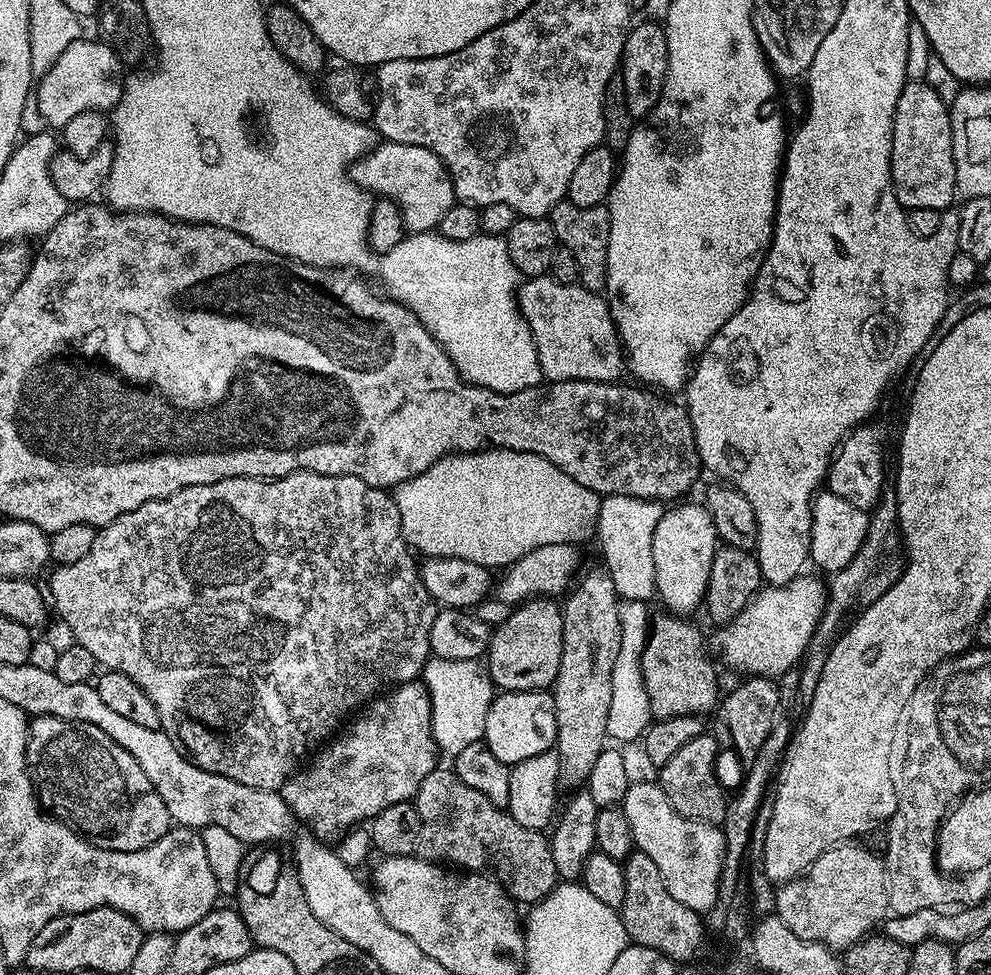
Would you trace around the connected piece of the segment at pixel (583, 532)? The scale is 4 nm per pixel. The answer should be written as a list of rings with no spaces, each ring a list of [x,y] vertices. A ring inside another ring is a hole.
[[[485,450],[475,454],[445,456],[444,459],[434,462],[434,466],[430,466],[422,474],[410,478],[407,484],[396,485],[394,492],[401,501],[408,500],[408,508],[406,504],[404,539],[408,541],[409,545],[417,553],[424,552],[423,555],[425,557],[453,556],[454,558],[462,558],[463,560],[480,564],[489,570],[503,569],[518,558],[522,558],[522,554],[530,554],[530,550],[538,550],[538,546],[576,544],[588,535],[591,537],[596,530],[600,501],[602,499],[599,492],[592,492],[586,486],[574,482],[574,478],[570,478],[562,470],[558,470],[558,466],[546,462],[544,456],[536,456],[533,452],[510,452],[507,450]]]

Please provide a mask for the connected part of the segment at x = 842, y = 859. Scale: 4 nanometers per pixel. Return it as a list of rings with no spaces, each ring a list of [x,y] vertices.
[[[845,842],[826,850],[807,872],[779,885],[774,893],[775,915],[798,938],[847,950],[864,939],[889,915],[888,873],[883,859],[860,842]]]

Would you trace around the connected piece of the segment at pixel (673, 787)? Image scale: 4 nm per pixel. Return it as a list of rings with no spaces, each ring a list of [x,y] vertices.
[[[701,734],[698,738],[690,738],[686,746],[681,746],[671,756],[670,762],[659,765],[660,789],[666,794],[666,798],[670,798],[670,806],[674,806],[674,810],[682,814],[682,818],[713,826],[723,825],[729,797],[724,796],[724,788],[716,777],[716,755],[721,755],[721,752],[715,735]]]

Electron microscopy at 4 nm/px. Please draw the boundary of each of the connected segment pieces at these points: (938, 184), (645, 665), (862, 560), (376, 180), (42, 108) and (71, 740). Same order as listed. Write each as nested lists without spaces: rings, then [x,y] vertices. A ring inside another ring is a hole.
[[[923,79],[905,83],[900,91],[898,106],[894,110],[892,123],[892,189],[896,191],[898,202],[906,210],[938,210],[943,213],[953,207],[952,199],[957,199],[956,155],[952,145],[952,113],[943,100]]]
[[[680,614],[663,615],[651,617],[651,631],[641,652],[641,672],[653,717],[665,720],[675,716],[700,716],[708,711],[711,713],[718,704],[717,665],[710,652],[708,657],[699,630],[688,621],[691,619]]]
[[[885,483],[883,493],[876,501],[868,517],[868,533],[864,544],[854,554],[854,558],[841,572],[831,577],[826,588],[826,599],[824,602],[824,613],[816,628],[829,628],[832,636],[840,636],[841,632],[848,631],[864,611],[870,607],[875,600],[882,598],[894,582],[904,572],[906,563],[906,544],[900,533],[900,519],[898,518],[898,502],[896,501],[895,483]]]
[[[377,143],[366,156],[360,157],[350,169],[352,181],[369,194],[392,200],[402,210],[404,227],[409,233],[431,232],[439,229],[442,214],[457,203],[456,191],[448,168],[430,150],[422,146]]]
[[[81,38],[75,40],[58,57],[58,62],[42,77],[34,88],[34,103],[42,114],[45,125],[52,130],[62,130],[76,114],[83,111],[111,113],[122,98],[126,65],[111,44]]]
[[[53,716],[35,717],[28,725],[26,762],[32,779],[32,787],[39,799],[41,809],[53,820],[61,820],[81,836],[106,850],[129,852],[142,850],[168,833],[170,817],[162,798],[150,786],[150,778],[142,774],[142,766],[122,750],[122,746],[100,736],[98,726],[75,724]]]

